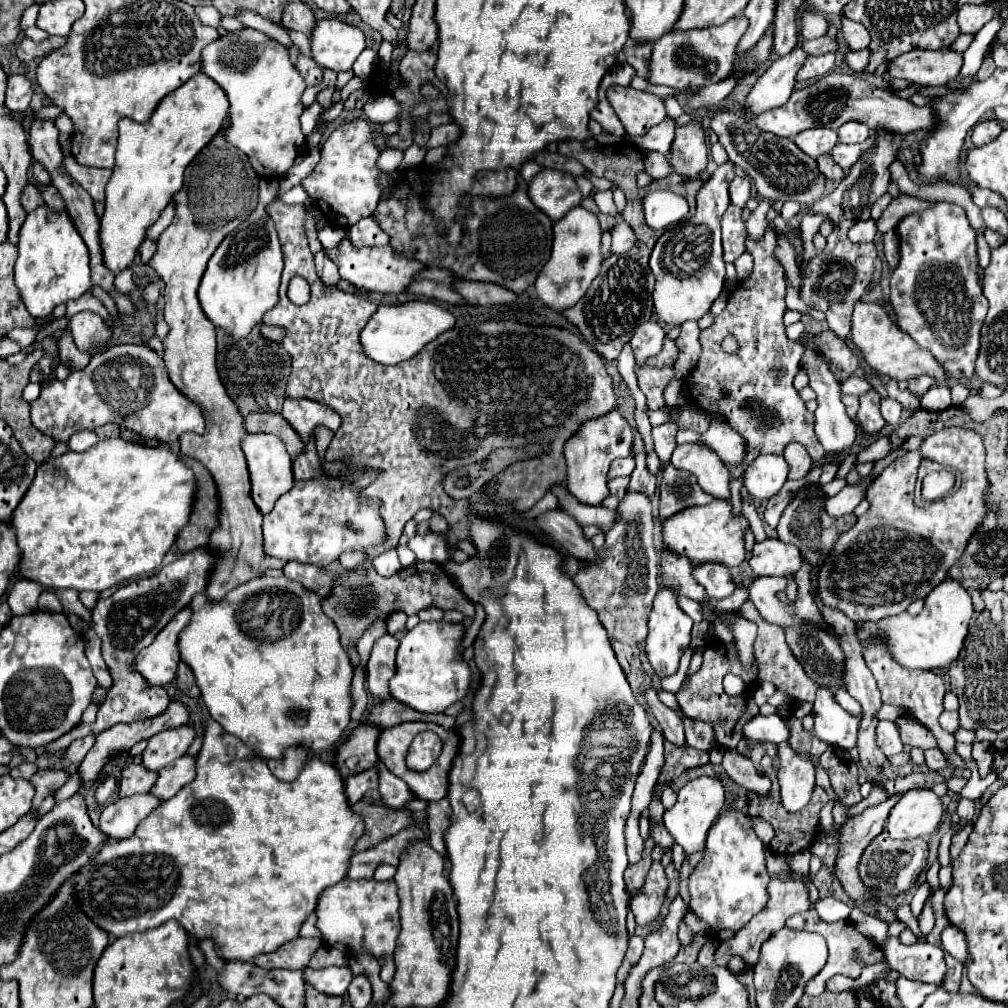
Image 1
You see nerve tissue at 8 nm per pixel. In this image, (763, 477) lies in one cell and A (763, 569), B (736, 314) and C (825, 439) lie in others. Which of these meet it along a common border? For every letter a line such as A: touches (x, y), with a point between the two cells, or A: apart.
A: apart
B: touches (758, 457)
C: apart

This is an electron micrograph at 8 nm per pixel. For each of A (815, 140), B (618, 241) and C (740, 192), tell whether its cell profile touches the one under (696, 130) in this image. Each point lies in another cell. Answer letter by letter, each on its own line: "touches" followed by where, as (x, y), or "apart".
A: apart
B: apart
C: apart

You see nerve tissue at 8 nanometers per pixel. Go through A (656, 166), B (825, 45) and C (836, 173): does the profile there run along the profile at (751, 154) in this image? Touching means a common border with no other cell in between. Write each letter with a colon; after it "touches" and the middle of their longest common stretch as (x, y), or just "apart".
A: apart
B: apart
C: touches (819, 169)

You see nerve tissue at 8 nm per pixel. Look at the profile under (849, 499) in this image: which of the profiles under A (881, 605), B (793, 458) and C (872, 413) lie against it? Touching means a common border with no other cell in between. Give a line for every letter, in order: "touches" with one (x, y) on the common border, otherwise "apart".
A: touches (867, 487)
B: apart
C: apart

